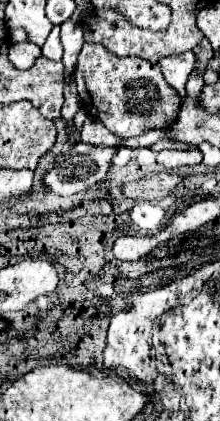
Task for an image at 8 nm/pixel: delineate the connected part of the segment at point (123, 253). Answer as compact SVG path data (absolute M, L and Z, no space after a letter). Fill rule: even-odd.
M160 230L152 236L124 236L124 238L118 238L114 242L114 256L118 260L140 260L140 258L146 258L156 246L162 244L164 236L168 236L168 230ZM162 232L162 234L160 234Z

